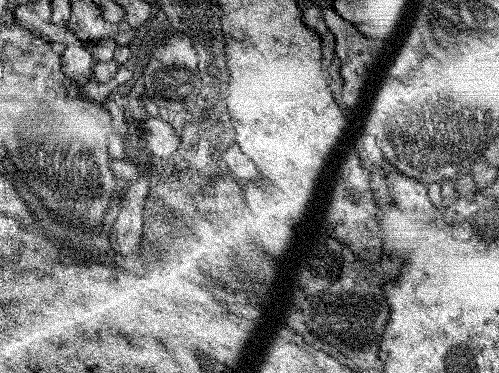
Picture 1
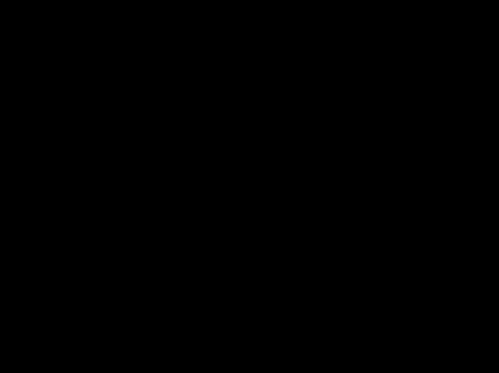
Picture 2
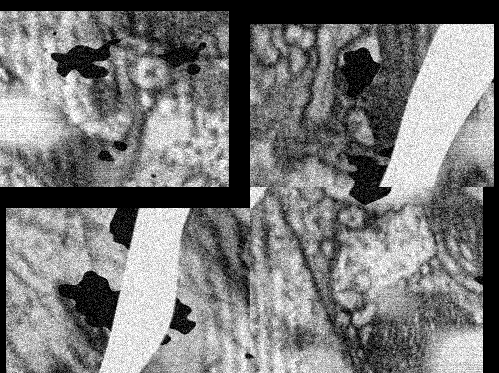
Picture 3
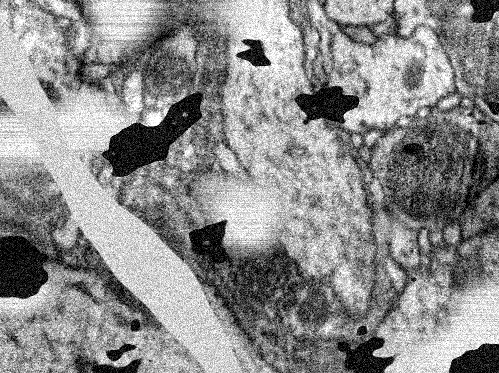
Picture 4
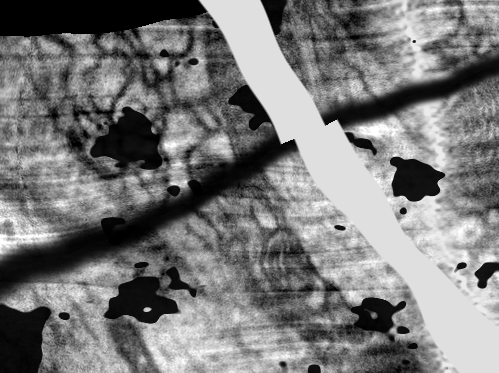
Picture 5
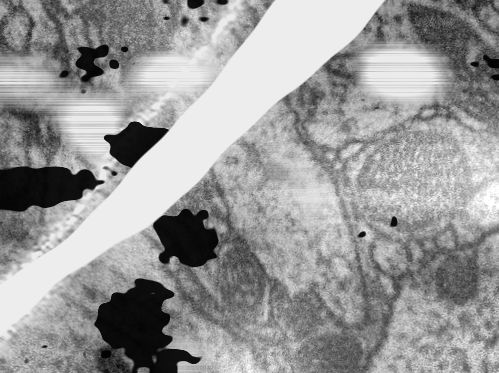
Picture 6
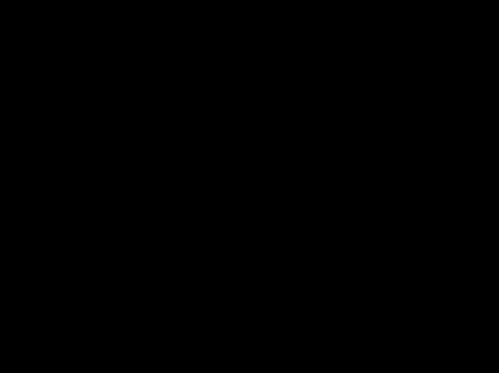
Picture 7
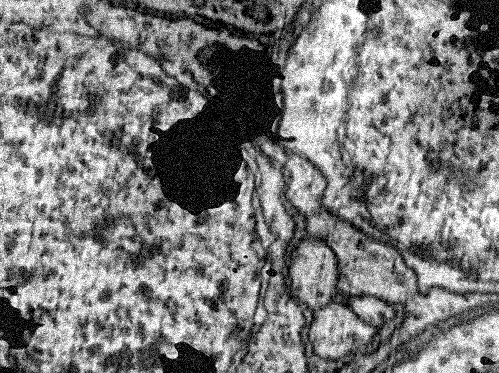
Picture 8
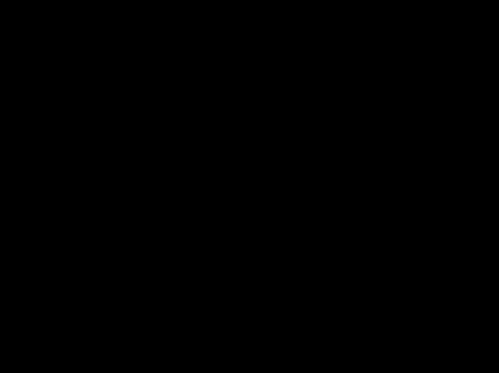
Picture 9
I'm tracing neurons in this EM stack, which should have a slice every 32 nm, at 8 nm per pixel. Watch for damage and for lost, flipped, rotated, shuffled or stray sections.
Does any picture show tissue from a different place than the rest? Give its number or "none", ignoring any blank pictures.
8

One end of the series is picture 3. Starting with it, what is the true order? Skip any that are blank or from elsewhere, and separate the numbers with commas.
3, 5, 6, 4, 1

